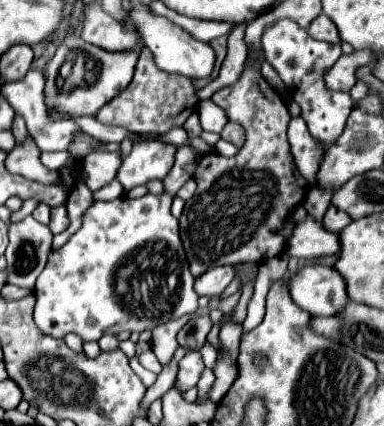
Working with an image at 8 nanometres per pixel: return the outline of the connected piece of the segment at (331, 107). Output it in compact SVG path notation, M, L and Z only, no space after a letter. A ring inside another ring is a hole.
M279 19L273 25L267 25L261 37L261 47L265 53L265 61L269 61L281 79L289 87L293 101L301 107L301 117L305 119L311 137L321 145L321 153L337 141L343 133L345 121L353 109L353 101L349 93L333 93L325 89L323 73L341 57L341 45L331 45L325 41L317 41L309 37L307 29L301 29L293 19Z

